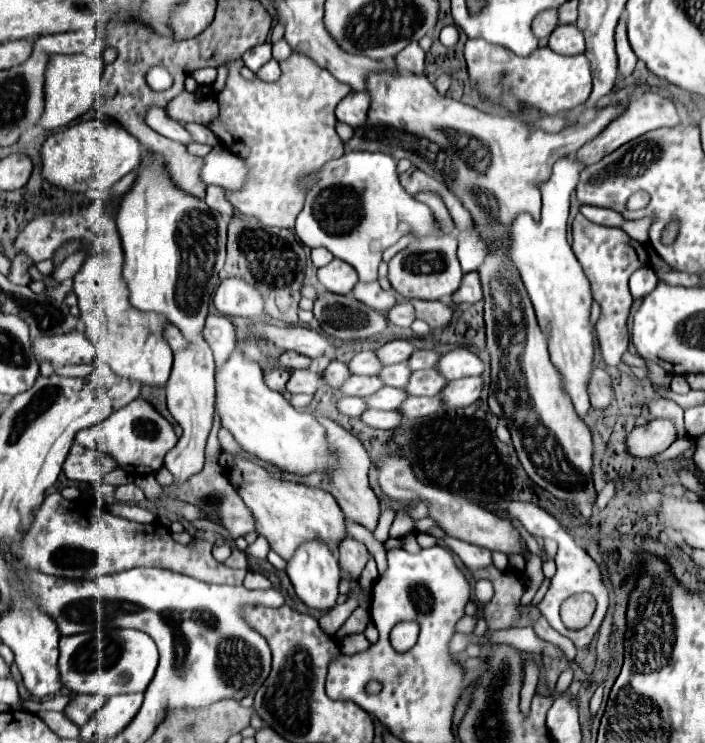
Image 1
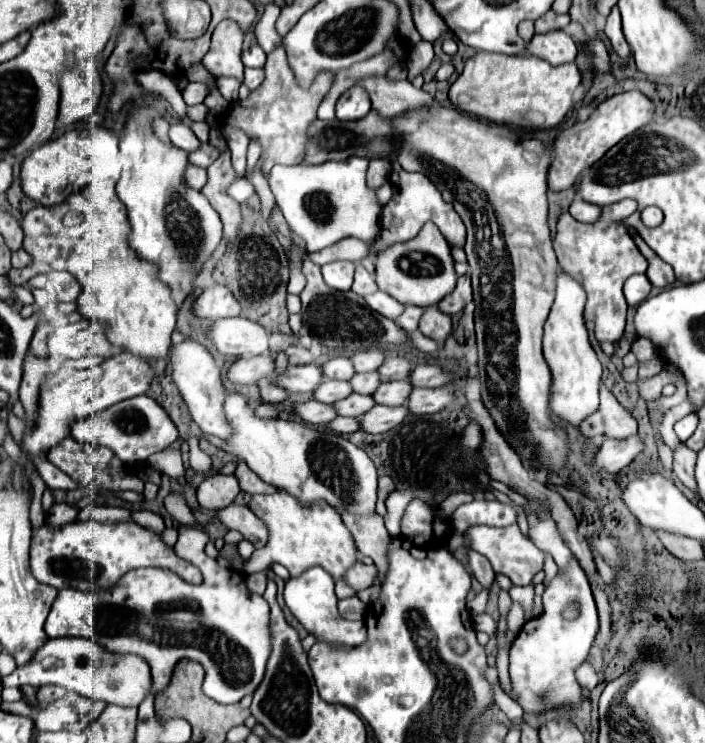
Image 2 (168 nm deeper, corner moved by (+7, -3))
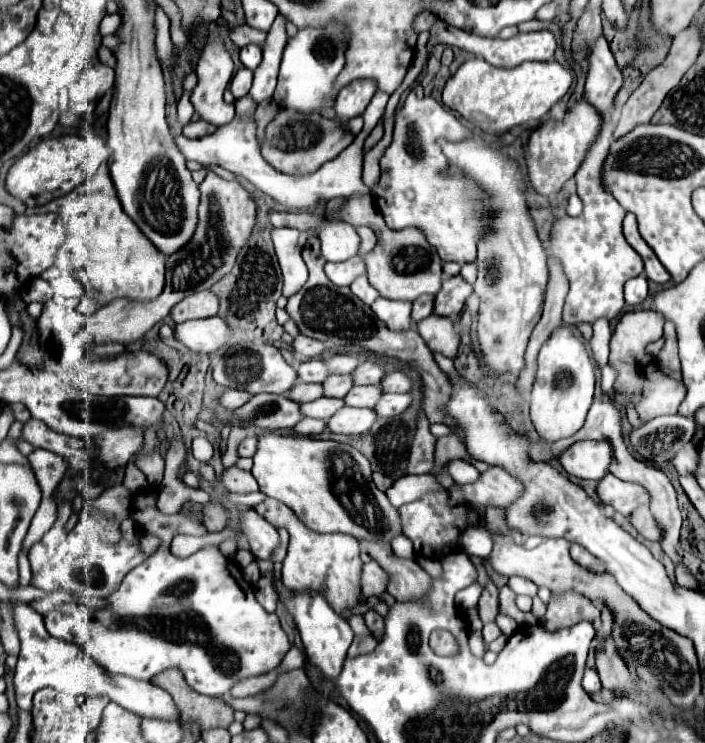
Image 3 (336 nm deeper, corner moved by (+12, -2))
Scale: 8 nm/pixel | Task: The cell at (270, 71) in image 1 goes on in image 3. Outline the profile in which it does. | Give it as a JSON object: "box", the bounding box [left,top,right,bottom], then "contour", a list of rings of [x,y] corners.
{"box":[230,69,252,99],"contour":[[[250,69],[236,71],[236,75],[230,81],[230,91],[232,91],[234,99],[244,97],[250,91],[250,85],[252,85],[252,71]]]}

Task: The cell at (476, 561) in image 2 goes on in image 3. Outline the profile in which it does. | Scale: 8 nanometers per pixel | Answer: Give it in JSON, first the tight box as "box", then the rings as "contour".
{"box":[478,583,500,623],"contour":[[[486,583],[484,593],[480,597],[480,603],[478,603],[478,609],[480,609],[482,623],[490,623],[496,619],[500,605],[498,605],[498,589],[494,583]]]}

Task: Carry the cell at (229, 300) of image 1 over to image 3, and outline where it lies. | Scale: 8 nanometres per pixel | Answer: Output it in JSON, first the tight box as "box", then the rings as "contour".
{"box":[172,291,218,323],"contour":[[[200,291],[194,295],[184,297],[180,303],[172,307],[172,321],[182,323],[188,319],[202,319],[202,317],[212,317],[218,313],[218,299],[212,291]]]}

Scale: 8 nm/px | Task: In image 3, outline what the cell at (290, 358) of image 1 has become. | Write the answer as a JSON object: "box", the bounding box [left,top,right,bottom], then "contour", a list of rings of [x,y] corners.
{"box":[292,335,326,359],"contour":[[[298,335],[298,337],[294,339],[292,347],[294,347],[294,351],[298,351],[298,353],[300,353],[302,357],[306,357],[306,359],[320,357],[320,355],[326,351],[326,347],[324,347],[322,341],[316,341],[316,339],[310,339],[310,337],[304,337],[304,335]]]}

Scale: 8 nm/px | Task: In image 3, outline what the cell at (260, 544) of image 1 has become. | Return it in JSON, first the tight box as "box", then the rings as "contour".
{"box":[240,509,280,559],"contour":[[[248,509],[240,515],[240,533],[248,537],[252,553],[258,559],[270,559],[272,553],[280,547],[278,531],[272,523],[260,517],[254,509]]]}

